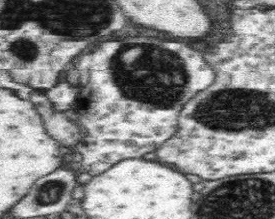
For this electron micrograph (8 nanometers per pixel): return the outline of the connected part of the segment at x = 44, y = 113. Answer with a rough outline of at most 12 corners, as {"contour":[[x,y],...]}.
{"contour":[[44,94],[29,101],[59,147],[74,148],[83,135],[77,123],[51,112]]}

